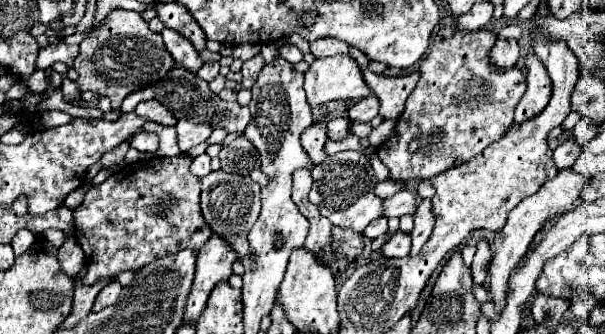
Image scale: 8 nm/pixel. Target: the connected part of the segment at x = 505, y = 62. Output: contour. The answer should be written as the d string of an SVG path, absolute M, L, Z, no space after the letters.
M497 39L489 53L489 61L495 61L499 69L511 69L519 59L517 39Z

